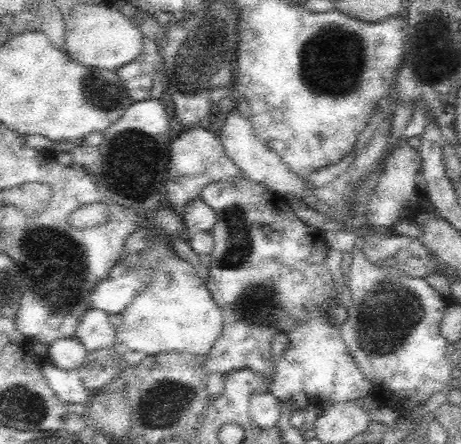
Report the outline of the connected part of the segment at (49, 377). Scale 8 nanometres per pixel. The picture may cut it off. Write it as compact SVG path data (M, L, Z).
M46 358L42 362L41 371L50 389L56 394L59 400L66 404L84 405L90 402L93 392L89 391L80 380L80 373L77 369L64 370L54 366L50 359Z

